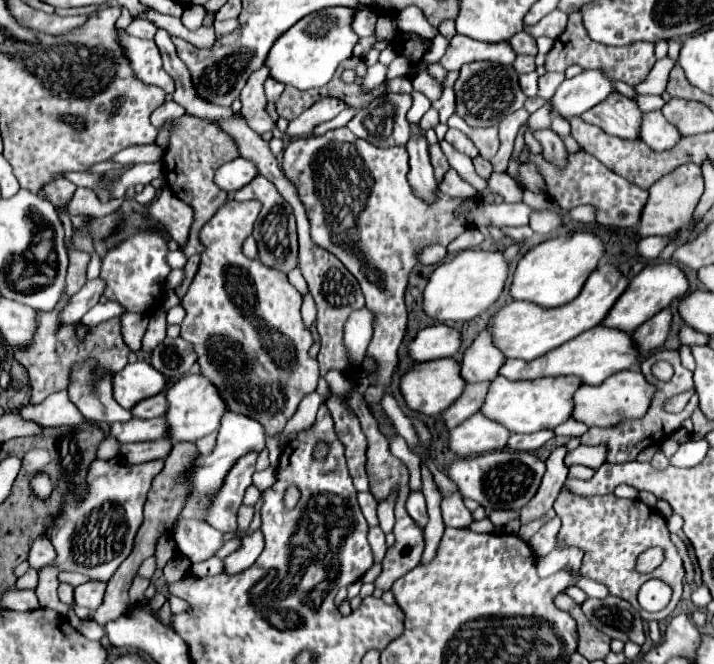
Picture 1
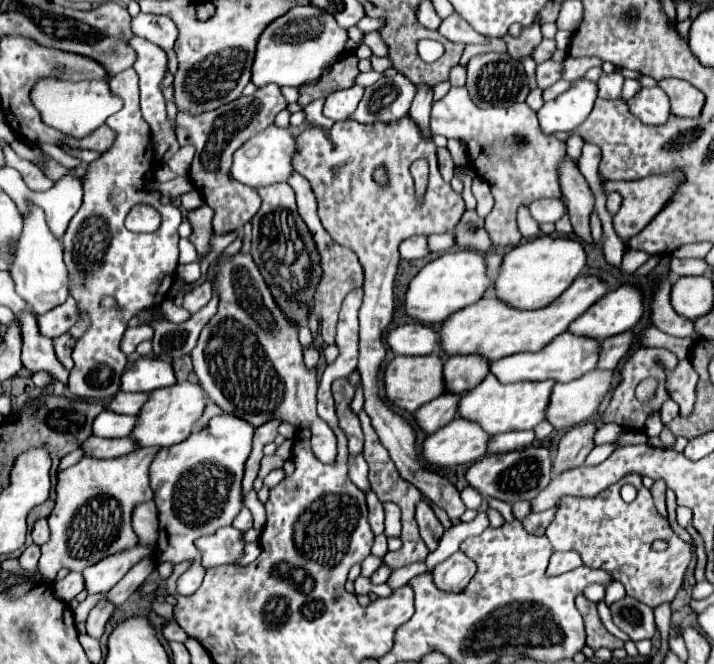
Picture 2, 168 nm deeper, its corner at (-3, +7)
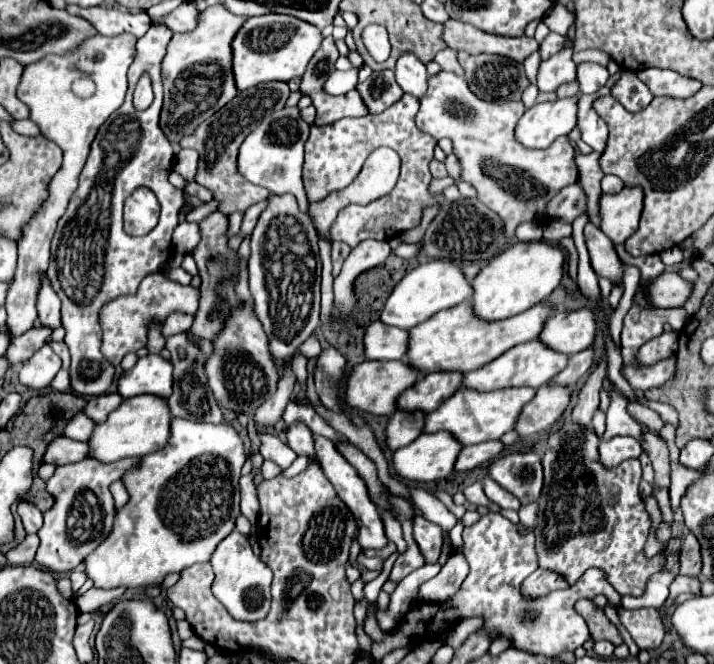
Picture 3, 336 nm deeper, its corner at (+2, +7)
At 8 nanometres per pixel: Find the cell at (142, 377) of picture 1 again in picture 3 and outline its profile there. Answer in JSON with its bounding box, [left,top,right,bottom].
[118,353,172,399]

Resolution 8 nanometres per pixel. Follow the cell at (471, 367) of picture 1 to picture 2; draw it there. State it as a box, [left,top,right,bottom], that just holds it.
[443,357,489,395]

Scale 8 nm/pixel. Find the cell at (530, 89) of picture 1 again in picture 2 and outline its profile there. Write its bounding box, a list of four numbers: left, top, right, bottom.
[537,61,563,89]

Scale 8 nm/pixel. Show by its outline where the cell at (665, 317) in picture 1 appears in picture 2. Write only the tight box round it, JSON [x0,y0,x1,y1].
[597,333,633,369]

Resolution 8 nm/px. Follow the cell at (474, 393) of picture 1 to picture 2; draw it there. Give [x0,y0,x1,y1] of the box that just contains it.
[413,393,461,433]

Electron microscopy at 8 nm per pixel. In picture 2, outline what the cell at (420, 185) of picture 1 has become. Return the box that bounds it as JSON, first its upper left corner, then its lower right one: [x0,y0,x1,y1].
[409,85,433,137]

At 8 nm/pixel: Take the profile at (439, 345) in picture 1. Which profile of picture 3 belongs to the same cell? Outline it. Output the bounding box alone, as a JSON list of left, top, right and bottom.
[364,321,408,359]

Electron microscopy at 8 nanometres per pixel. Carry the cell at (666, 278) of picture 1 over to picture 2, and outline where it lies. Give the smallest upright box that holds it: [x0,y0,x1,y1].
[569,285,643,341]

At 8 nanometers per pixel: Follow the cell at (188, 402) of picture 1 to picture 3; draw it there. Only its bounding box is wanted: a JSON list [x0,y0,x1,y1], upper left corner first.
[88,395,172,463]

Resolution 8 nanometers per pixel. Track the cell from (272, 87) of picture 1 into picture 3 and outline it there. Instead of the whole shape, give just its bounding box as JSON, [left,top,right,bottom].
[324,69,358,95]

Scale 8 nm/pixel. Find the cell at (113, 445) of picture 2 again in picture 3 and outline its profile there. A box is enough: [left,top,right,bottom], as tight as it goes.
[44,437,88,465]

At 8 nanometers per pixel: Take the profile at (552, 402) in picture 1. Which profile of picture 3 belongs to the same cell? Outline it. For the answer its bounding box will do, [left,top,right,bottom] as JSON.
[426,387,536,445]

